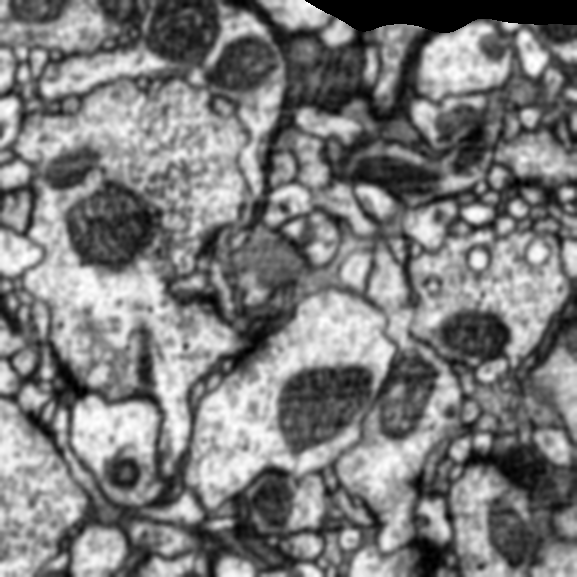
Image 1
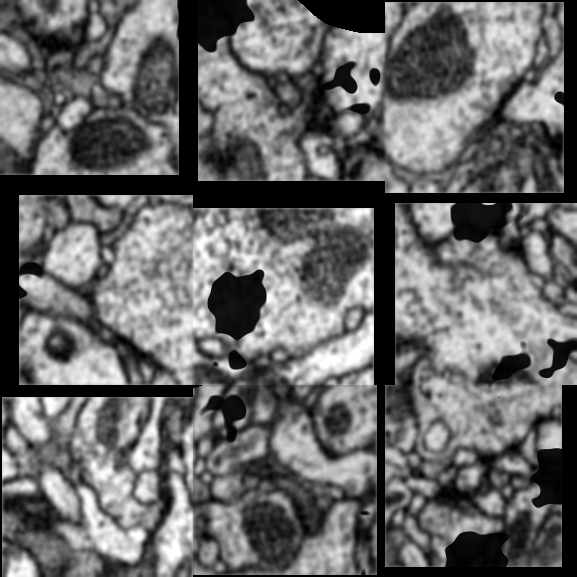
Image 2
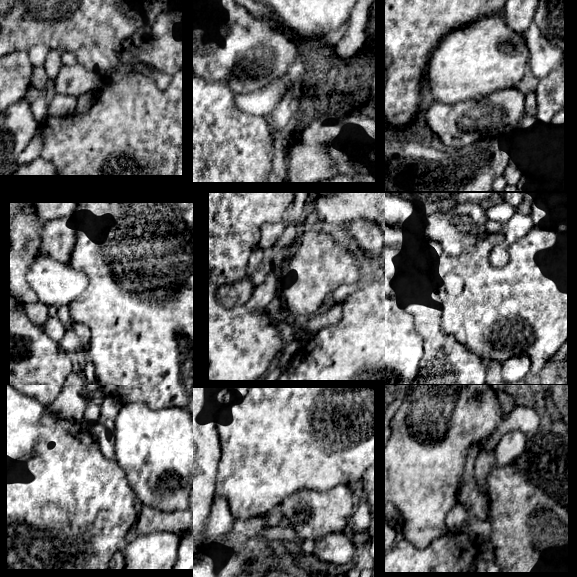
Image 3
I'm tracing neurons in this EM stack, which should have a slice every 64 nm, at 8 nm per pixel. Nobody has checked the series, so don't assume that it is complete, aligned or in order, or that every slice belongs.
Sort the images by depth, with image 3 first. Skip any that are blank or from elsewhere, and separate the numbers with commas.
3, 1, 2

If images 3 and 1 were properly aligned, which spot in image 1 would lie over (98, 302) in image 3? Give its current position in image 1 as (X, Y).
(56, 275)

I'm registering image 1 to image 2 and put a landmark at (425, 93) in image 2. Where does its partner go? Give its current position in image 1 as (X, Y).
(330, 375)

